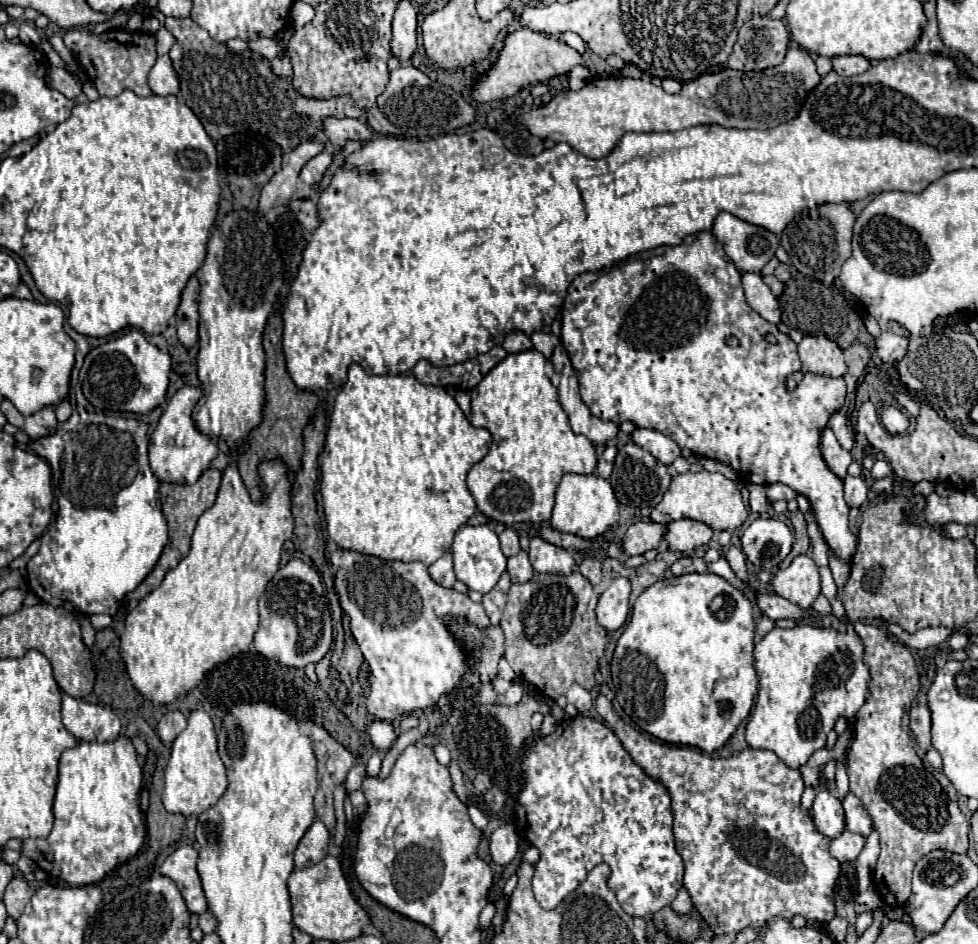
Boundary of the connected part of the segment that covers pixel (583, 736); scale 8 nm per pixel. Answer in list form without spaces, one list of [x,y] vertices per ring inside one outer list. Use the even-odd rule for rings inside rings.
[[[586,716],[564,720],[556,732],[534,740],[522,760],[524,786],[514,807],[516,818],[528,822],[528,842],[540,850],[534,872],[534,896],[542,908],[554,910],[574,892],[598,864],[610,866],[608,888],[616,894],[624,912],[632,916],[652,916],[662,906],[670,906],[682,886],[684,862],[674,848],[672,808],[666,786],[650,778],[624,750],[618,736]]]

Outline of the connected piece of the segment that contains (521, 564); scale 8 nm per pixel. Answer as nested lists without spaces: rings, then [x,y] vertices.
[[[520,550],[516,556],[508,558],[508,574],[510,574],[512,582],[528,582],[532,578],[534,570],[532,570],[532,564],[530,564],[526,552]]]

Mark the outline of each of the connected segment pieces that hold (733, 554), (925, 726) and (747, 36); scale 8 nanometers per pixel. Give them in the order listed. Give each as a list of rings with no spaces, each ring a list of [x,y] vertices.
[[[730,546],[730,550],[726,552],[726,560],[732,568],[732,572],[736,574],[736,578],[742,582],[742,584],[748,584],[748,574],[746,574],[746,558],[744,554],[740,552],[740,548],[734,548]]]
[[[918,704],[910,710],[910,730],[918,742],[918,748],[924,752],[930,750],[930,724],[932,720],[930,720],[928,706]]]
[[[754,16],[740,32],[728,66],[734,70],[764,70],[782,62],[788,50],[788,30],[784,20]]]

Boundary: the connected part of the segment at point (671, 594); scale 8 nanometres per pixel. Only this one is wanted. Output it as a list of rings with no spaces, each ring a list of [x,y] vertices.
[[[712,572],[684,574],[684,576],[672,576],[672,578],[656,580],[650,588],[646,588],[636,598],[630,622],[628,622],[626,630],[622,632],[618,644],[616,644],[614,658],[610,662],[616,700],[620,702],[624,712],[632,718],[632,722],[636,722],[642,730],[646,730],[654,738],[668,742],[668,744],[694,746],[694,748],[700,748],[704,752],[714,752],[730,740],[730,736],[734,734],[738,724],[750,714],[750,710],[754,706],[754,698],[756,698],[756,690],[758,690],[758,678],[756,678],[756,670],[754,670],[752,650],[754,650],[754,608],[752,608],[752,602],[736,586],[732,586],[728,580],[724,580],[724,578],[720,578]]]

